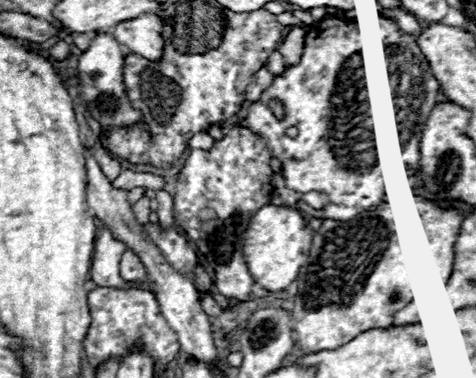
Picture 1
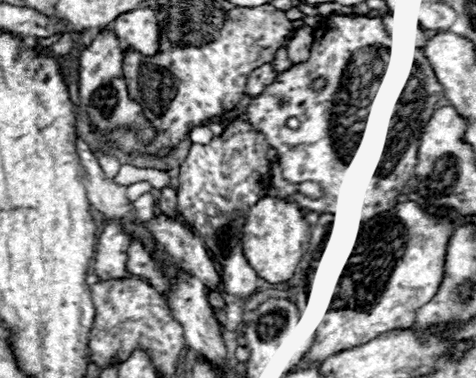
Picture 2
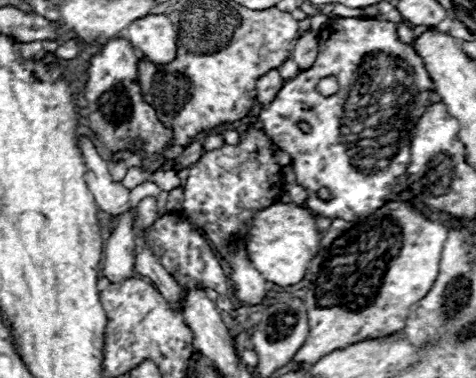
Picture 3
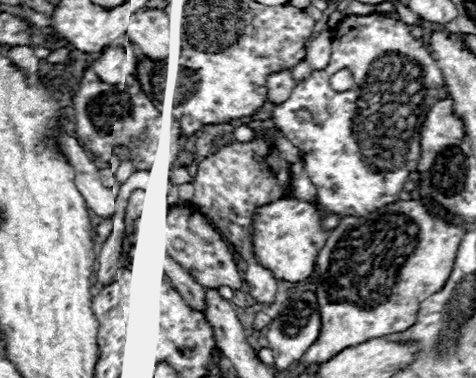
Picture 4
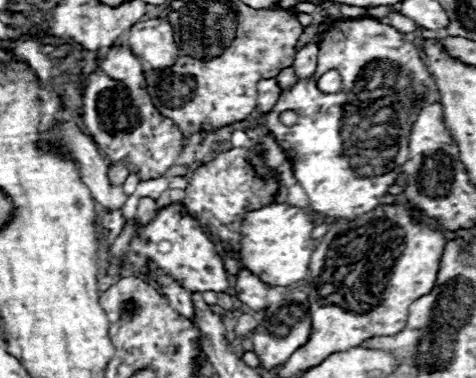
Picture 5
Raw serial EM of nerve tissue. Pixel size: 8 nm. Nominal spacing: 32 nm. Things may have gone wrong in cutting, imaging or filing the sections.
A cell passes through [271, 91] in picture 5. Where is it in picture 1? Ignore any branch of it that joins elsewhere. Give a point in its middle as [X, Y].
[262, 81]

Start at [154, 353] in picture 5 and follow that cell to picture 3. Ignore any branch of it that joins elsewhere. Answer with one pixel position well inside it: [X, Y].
[141, 325]

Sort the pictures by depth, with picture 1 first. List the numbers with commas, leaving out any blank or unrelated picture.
1, 2, 3, 4, 5

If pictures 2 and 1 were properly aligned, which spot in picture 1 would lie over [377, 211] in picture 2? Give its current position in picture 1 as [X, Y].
[357, 211]

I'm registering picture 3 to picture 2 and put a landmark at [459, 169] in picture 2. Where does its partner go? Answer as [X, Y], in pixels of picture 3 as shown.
[454, 167]

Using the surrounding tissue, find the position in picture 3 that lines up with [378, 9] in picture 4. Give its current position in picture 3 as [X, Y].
[367, 13]

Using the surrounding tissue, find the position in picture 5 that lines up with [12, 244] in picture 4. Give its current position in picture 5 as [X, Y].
[14, 238]

